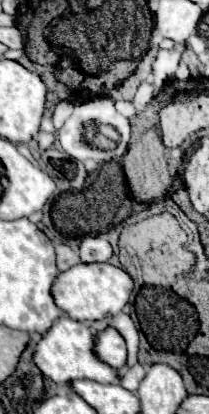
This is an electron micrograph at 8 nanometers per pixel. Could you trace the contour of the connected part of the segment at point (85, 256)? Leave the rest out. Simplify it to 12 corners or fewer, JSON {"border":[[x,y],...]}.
{"border":[[85,237],[83,263],[107,263],[113,249],[103,237]]}

